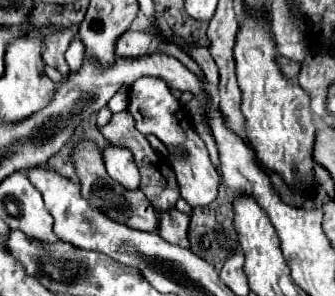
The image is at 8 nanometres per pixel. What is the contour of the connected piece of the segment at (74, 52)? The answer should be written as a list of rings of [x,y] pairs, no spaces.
[[[73,37],[71,45],[69,45],[67,53],[65,53],[65,59],[67,59],[71,71],[77,71],[77,69],[83,65],[83,57],[85,57],[85,47],[83,47],[83,43],[79,41],[79,37]]]

